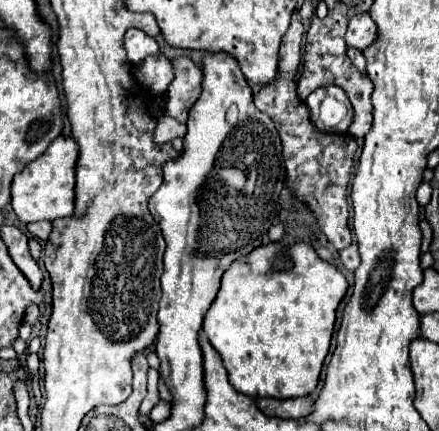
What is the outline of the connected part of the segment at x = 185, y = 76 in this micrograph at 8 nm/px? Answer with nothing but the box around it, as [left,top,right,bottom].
[165,57,203,123]

